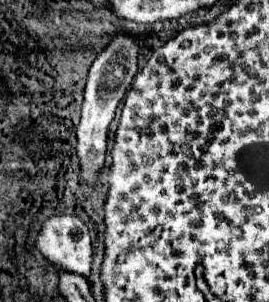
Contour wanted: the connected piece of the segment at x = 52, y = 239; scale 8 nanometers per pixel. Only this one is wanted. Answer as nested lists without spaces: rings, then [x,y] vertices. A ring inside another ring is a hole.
[[[58,215],[46,221],[36,237],[36,247],[60,269],[90,279],[92,239],[88,227],[78,217]]]

